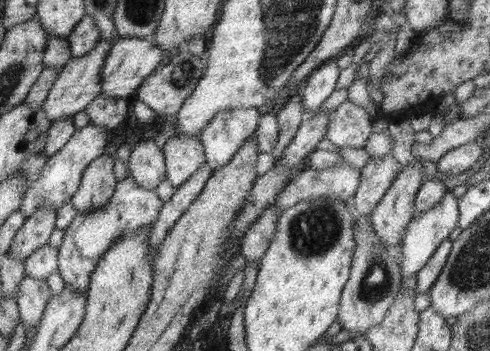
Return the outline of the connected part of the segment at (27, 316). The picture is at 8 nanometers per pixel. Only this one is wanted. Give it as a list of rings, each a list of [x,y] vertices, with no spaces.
[[[24,277],[18,285],[16,304],[19,317],[25,329],[37,327],[50,300],[51,290],[45,281],[36,281],[32,277]]]

